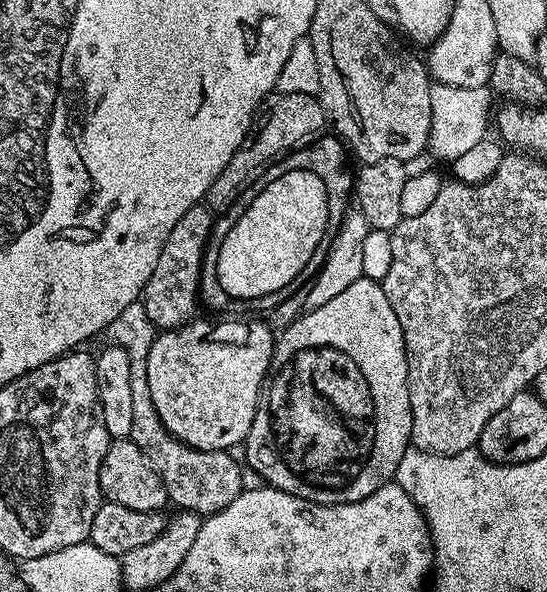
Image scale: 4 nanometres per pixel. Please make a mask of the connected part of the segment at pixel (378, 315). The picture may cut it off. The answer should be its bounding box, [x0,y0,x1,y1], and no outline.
[242,277,412,506]

